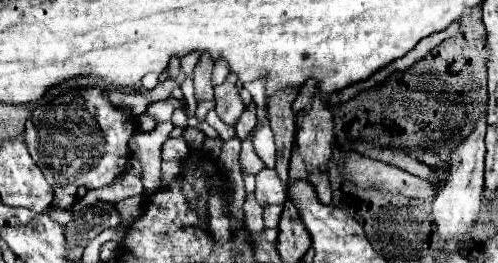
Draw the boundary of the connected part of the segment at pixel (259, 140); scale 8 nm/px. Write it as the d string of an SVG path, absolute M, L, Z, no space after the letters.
M260 124L256 128L256 134L254 134L254 150L256 150L256 154L262 158L262 162L268 168L274 168L276 150L274 150L274 138L272 138L272 132L270 132L268 124Z

